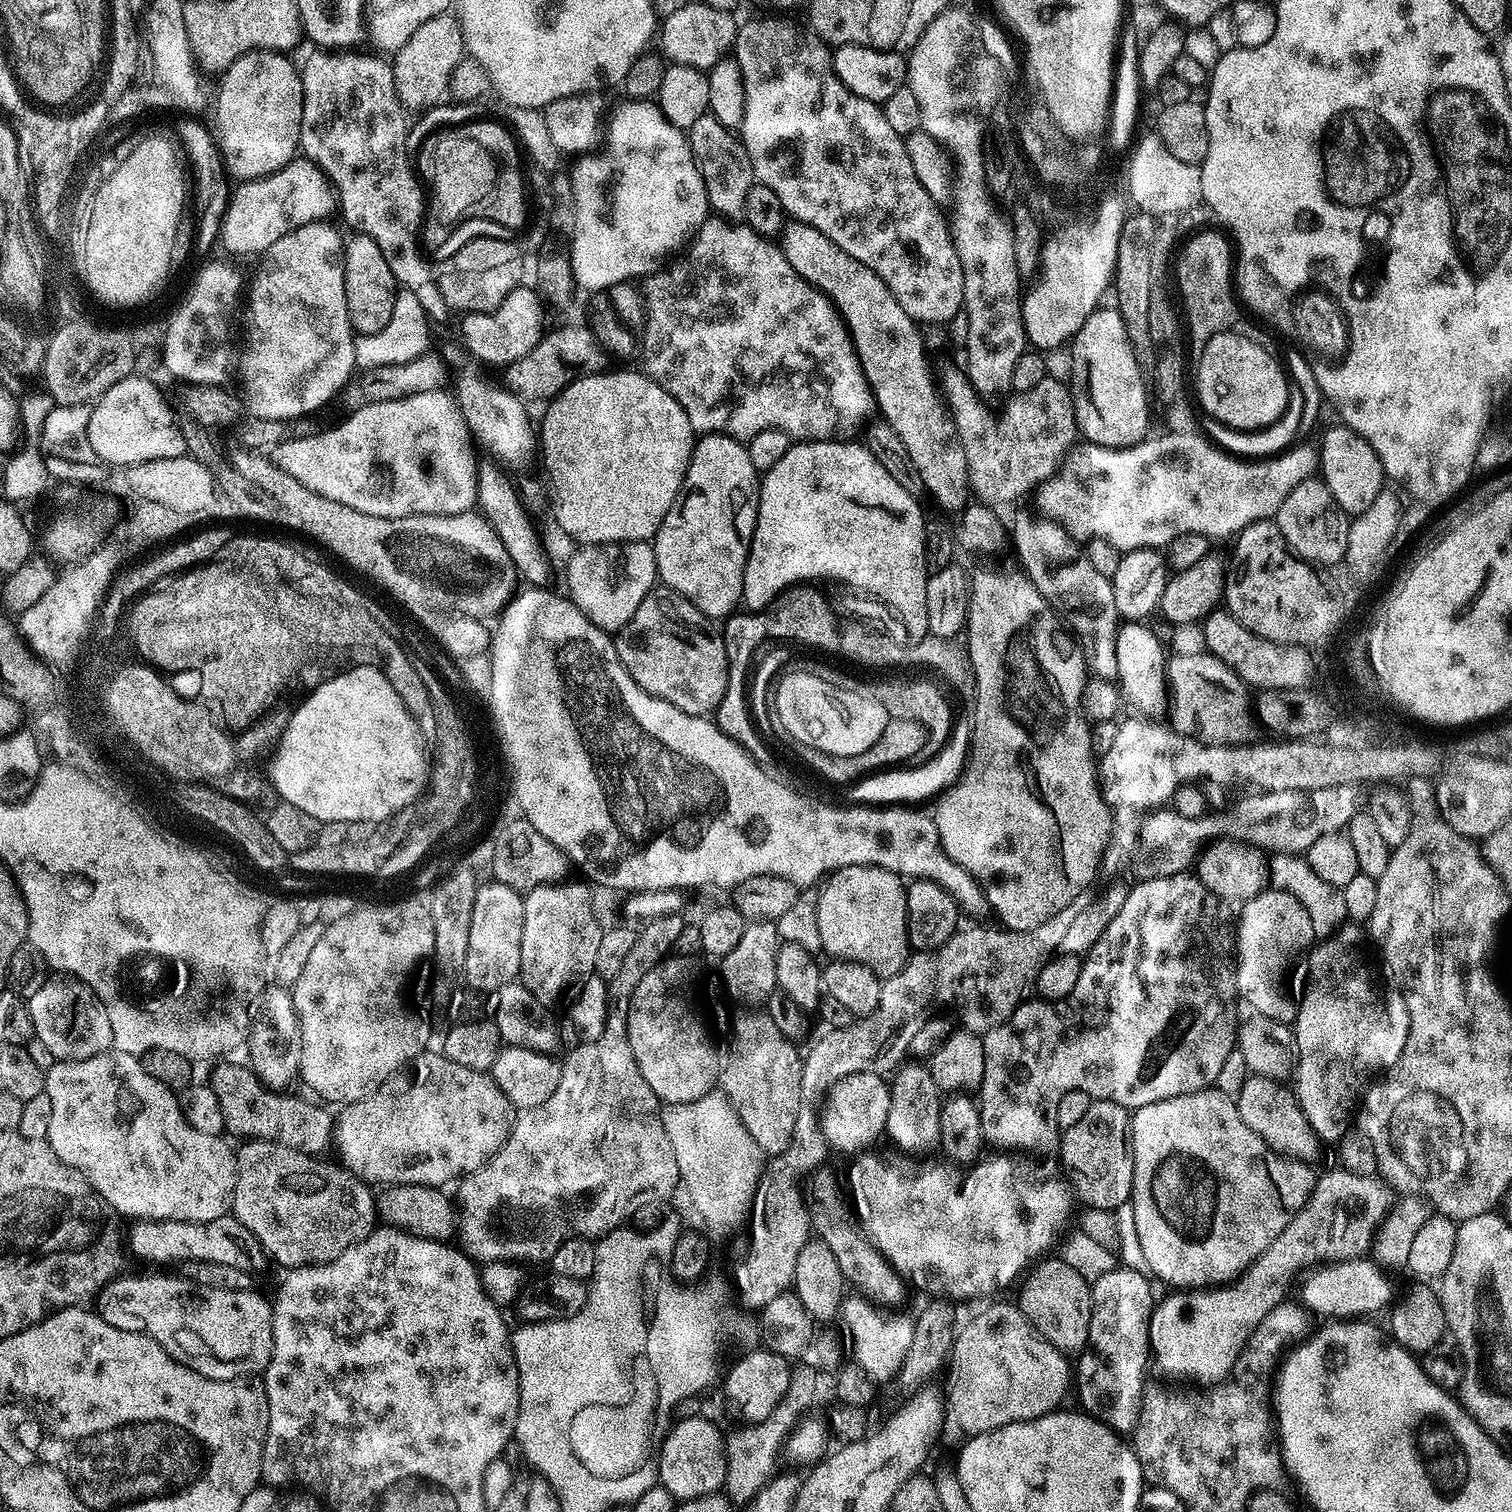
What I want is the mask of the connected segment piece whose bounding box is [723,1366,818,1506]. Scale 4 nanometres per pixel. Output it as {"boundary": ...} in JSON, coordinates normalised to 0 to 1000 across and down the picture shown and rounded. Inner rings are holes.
{"boundary":[[[534,903],[527,904],[524,909],[524,916],[521,917],[521,921],[517,925],[517,927],[515,927],[515,930],[512,930],[512,933],[507,938],[499,940],[490,941],[490,944],[487,944],[483,948],[481,948],[479,953],[479,964],[481,969],[480,970],[480,978],[479,978],[478,986],[480,987],[485,995],[491,996],[497,992],[506,984],[508,979],[511,978],[514,973],[513,965],[516,963],[516,960],[520,958],[520,953],[527,945],[528,942],[535,936],[534,935],[537,931],[537,928],[540,926],[540,912],[541,908],[540,905]]]}

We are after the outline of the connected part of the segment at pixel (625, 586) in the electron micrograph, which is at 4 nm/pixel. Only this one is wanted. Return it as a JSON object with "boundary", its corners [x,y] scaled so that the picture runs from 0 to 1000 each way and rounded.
{"boundary":[[[431,359],[409,361],[384,361],[376,370],[375,394],[398,417],[410,418],[425,401],[427,393],[435,388],[434,370]]]}

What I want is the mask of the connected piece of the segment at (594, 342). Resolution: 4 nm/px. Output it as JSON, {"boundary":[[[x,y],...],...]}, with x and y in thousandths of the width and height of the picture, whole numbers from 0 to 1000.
{"boundary":[[[373,214],[366,220],[360,219],[353,229],[353,231],[351,231],[339,241],[335,241],[335,256],[347,266],[351,265],[362,266],[380,251],[384,251],[386,249],[392,249],[394,246],[400,245],[403,243],[402,235],[403,235],[403,231],[391,216]]]}

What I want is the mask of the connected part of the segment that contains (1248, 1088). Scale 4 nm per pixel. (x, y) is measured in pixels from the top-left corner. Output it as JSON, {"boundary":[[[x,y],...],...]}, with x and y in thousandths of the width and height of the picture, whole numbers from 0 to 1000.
{"boundary":[[[825,711],[821,721],[816,726],[819,737],[821,737],[821,742],[824,742],[824,745],[827,745],[827,747],[829,747],[829,750],[832,750],[832,753],[840,758],[840,761],[853,767],[870,769],[874,757],[866,746],[865,740],[860,734],[856,722],[851,718],[851,716],[841,714],[839,712]]]}

